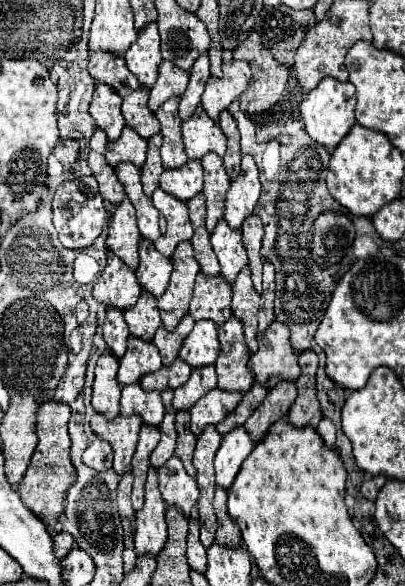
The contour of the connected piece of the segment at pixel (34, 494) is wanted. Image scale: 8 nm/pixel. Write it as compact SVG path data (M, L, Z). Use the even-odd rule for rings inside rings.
M46 403L38 409L38 419L36 419L38 447L32 455L24 479L18 483L18 493L22 503L34 515L38 515L48 527L52 527L58 521L58 515L64 511L64 495L76 477L76 469L68 455L70 453L68 417L70 417L70 407L62 403Z

